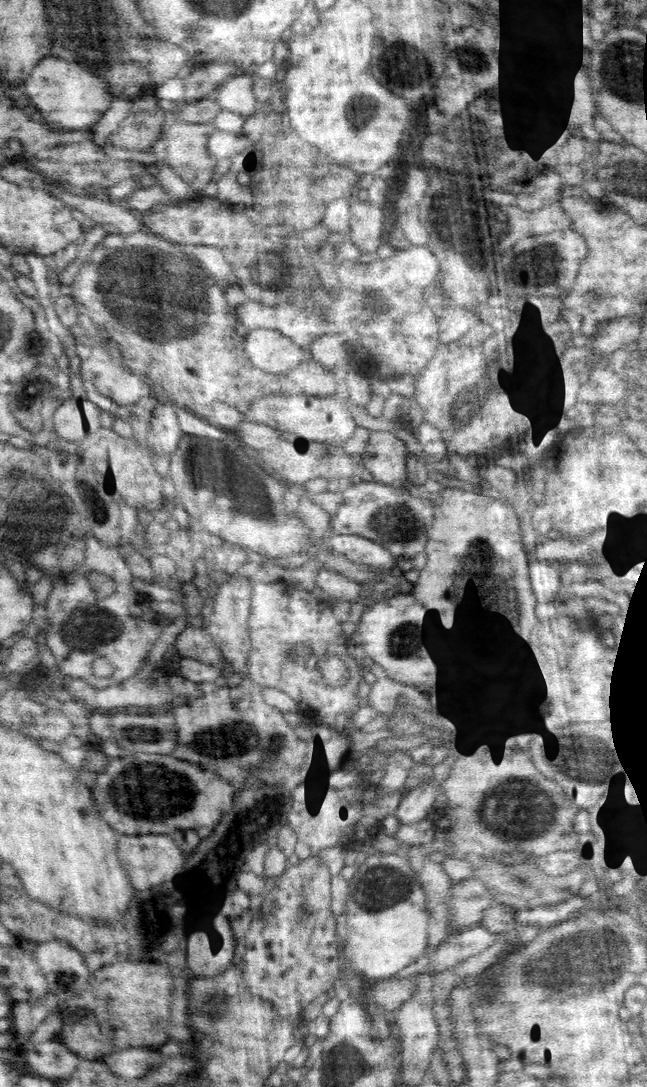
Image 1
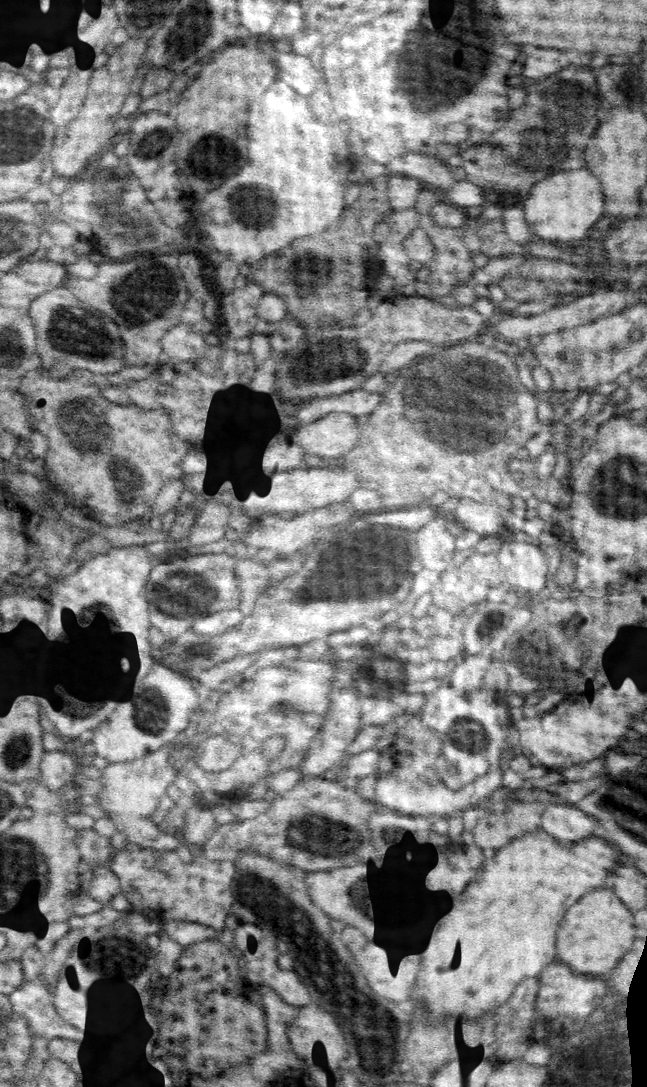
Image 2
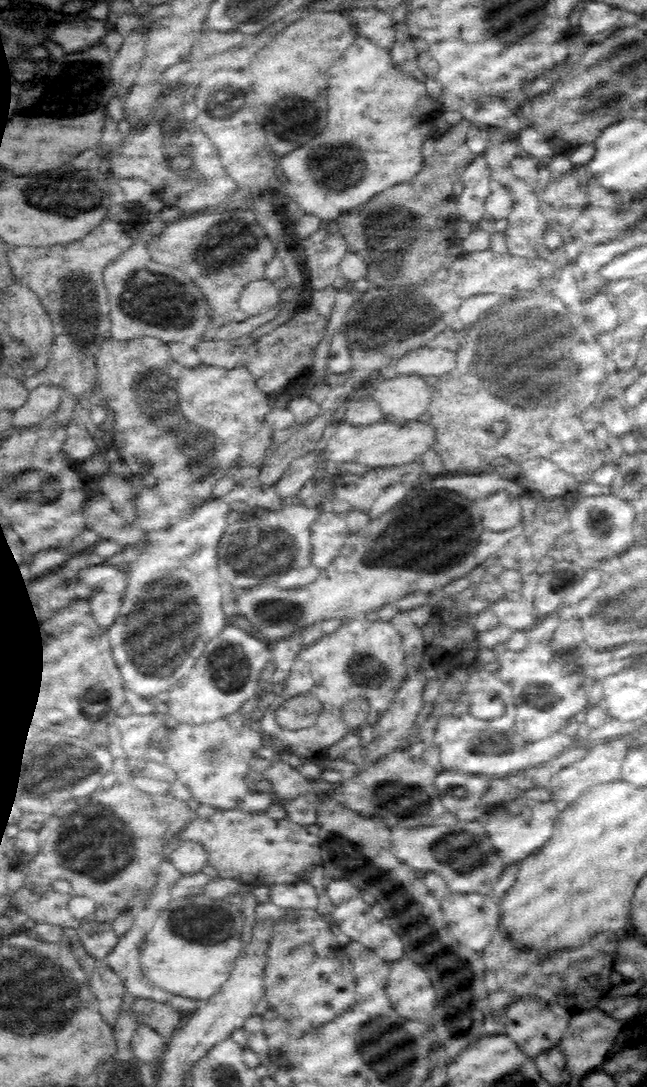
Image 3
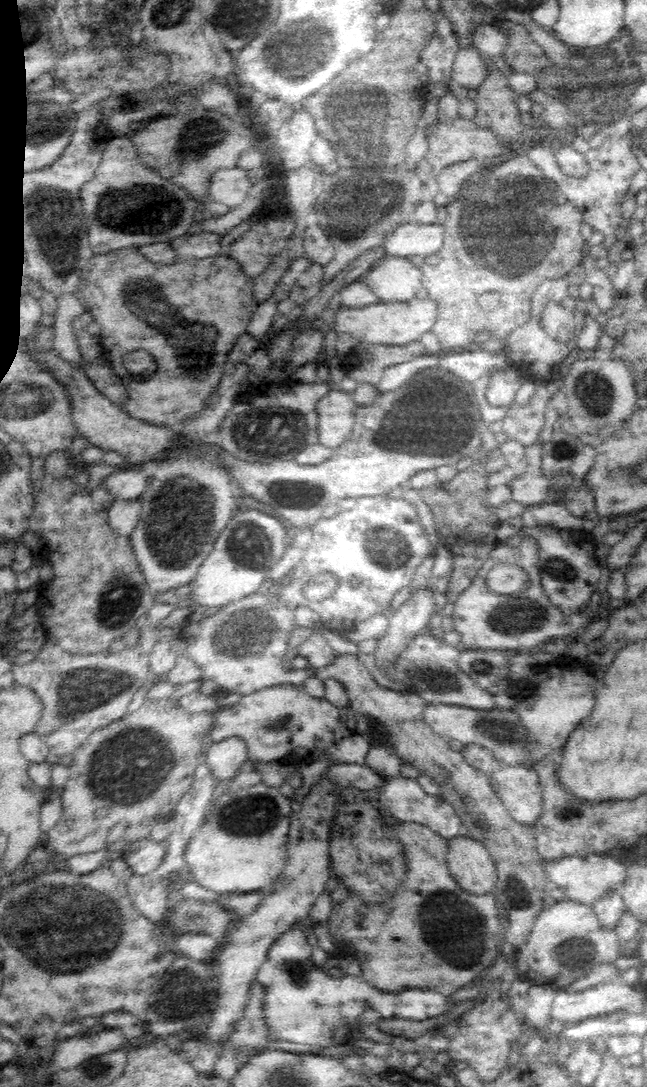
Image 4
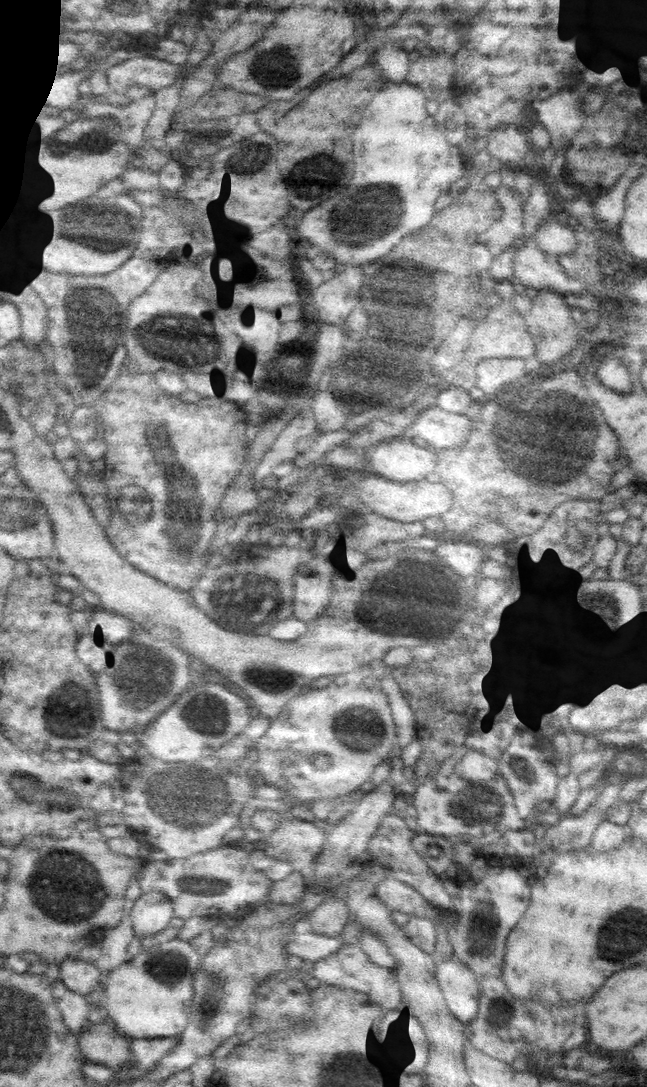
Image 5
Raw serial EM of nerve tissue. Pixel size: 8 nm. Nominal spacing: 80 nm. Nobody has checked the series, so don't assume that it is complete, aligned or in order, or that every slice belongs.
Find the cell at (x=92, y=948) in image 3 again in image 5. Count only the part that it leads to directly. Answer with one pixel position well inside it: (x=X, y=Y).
(x=79, y=978)

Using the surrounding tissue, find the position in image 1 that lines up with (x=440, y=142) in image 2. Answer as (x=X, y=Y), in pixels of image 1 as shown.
(x=205, y=39)

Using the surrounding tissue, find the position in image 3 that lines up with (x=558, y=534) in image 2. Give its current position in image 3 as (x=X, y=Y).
(x=634, y=483)

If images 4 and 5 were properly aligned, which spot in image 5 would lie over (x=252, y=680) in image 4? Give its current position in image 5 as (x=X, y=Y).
(x=190, y=843)

